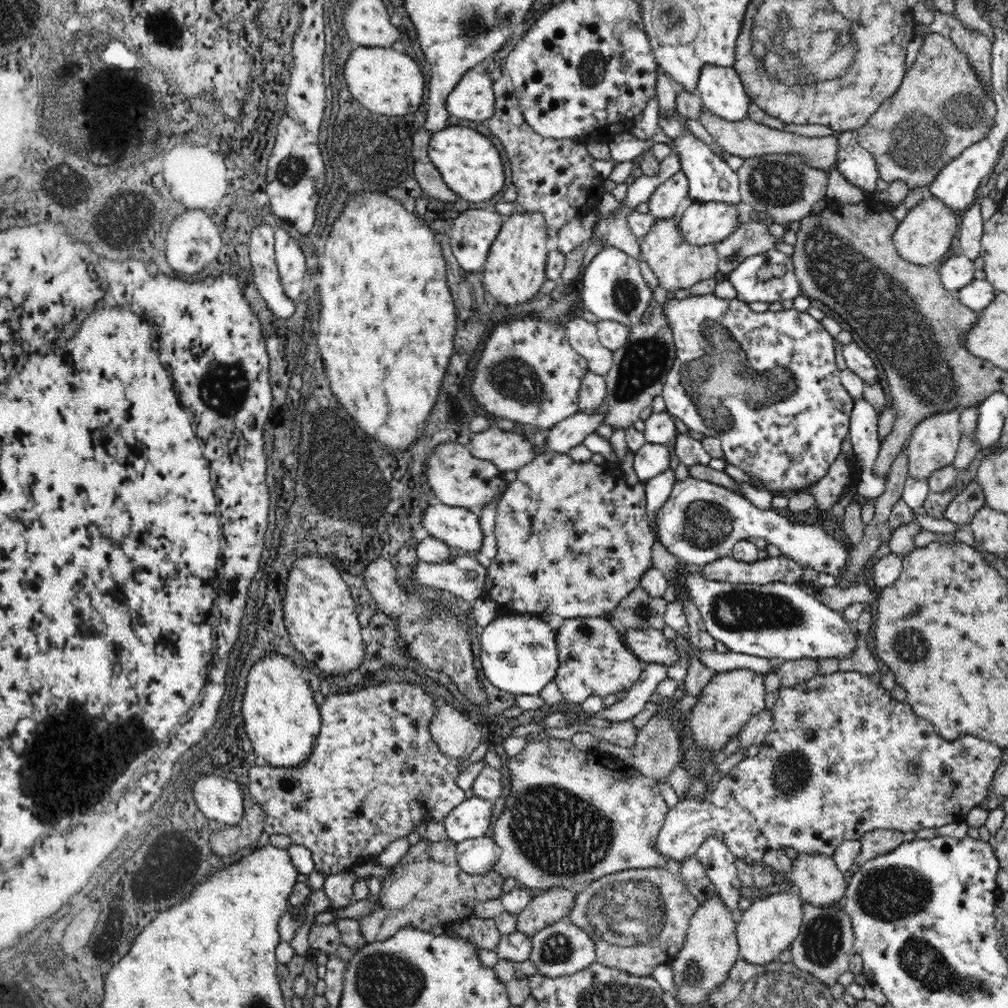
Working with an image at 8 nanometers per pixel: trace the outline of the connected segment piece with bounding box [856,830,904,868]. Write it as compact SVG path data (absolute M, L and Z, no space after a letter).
M872 830L872 832L864 834L860 844L862 844L862 850L856 858L856 868L870 862L872 858L894 852L898 846L904 844L904 832L900 832L900 830Z

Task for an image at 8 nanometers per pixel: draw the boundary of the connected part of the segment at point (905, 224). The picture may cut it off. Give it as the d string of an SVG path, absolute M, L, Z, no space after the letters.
M926 196L922 202L918 202L908 216L898 224L894 234L894 244L898 248L898 254L912 262L914 266L936 266L944 256L952 252L952 240L958 232L958 220L954 212L934 196Z

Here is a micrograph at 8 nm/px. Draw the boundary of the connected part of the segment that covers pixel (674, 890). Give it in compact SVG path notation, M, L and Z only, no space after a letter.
M640 868L608 874L578 888L576 902L566 920L592 936L598 964L652 978L656 966L670 966L684 948L690 918L698 908L700 904L684 886L682 874L672 874L666 868Z

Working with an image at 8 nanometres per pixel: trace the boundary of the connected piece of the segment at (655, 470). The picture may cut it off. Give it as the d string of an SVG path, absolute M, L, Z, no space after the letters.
M646 442L634 454L634 472L640 478L640 484L646 484L650 478L670 470L670 452L666 444Z

